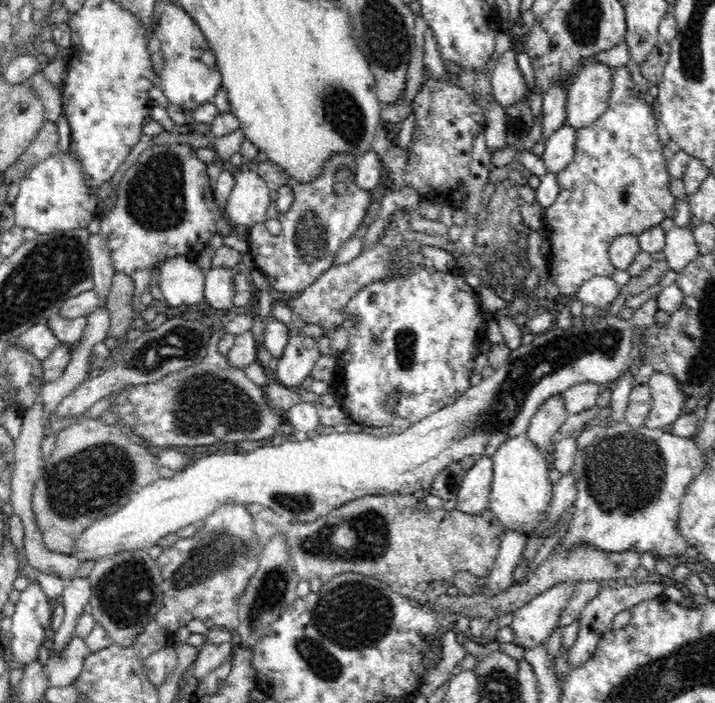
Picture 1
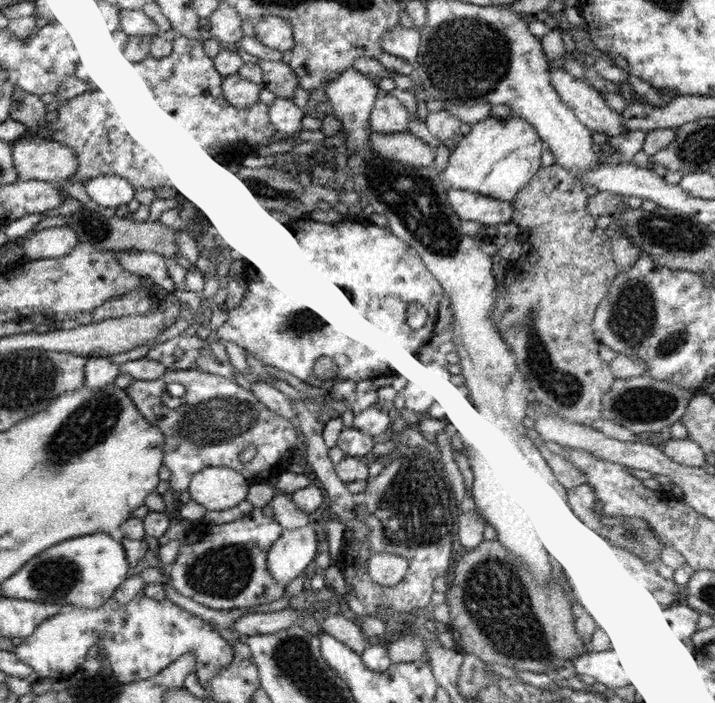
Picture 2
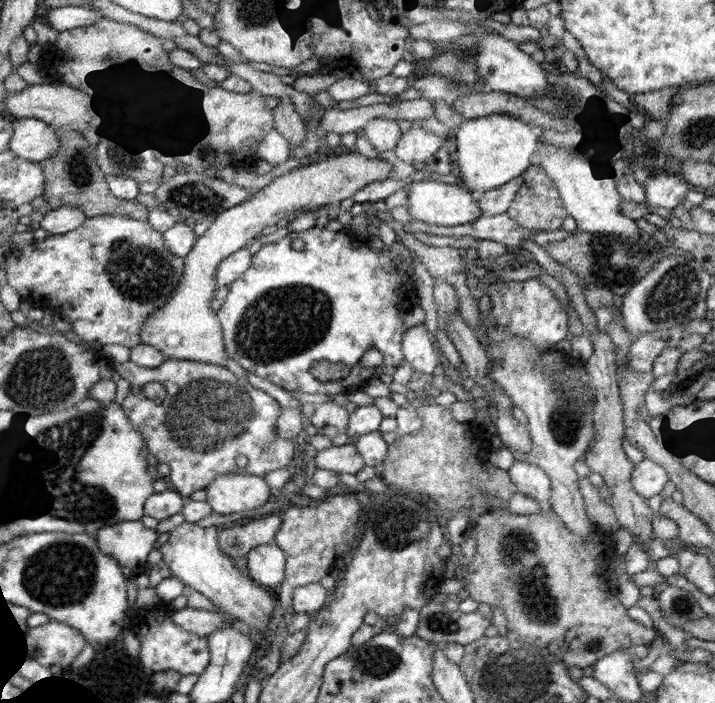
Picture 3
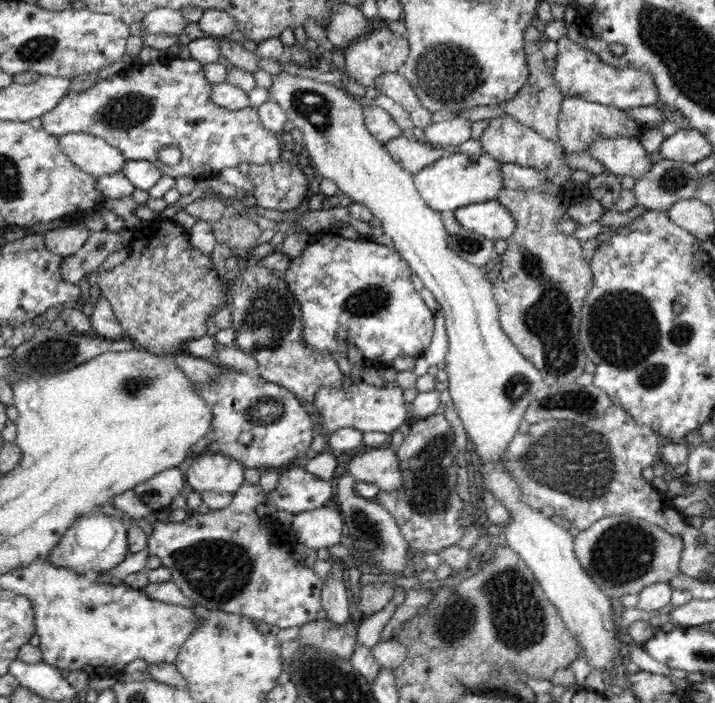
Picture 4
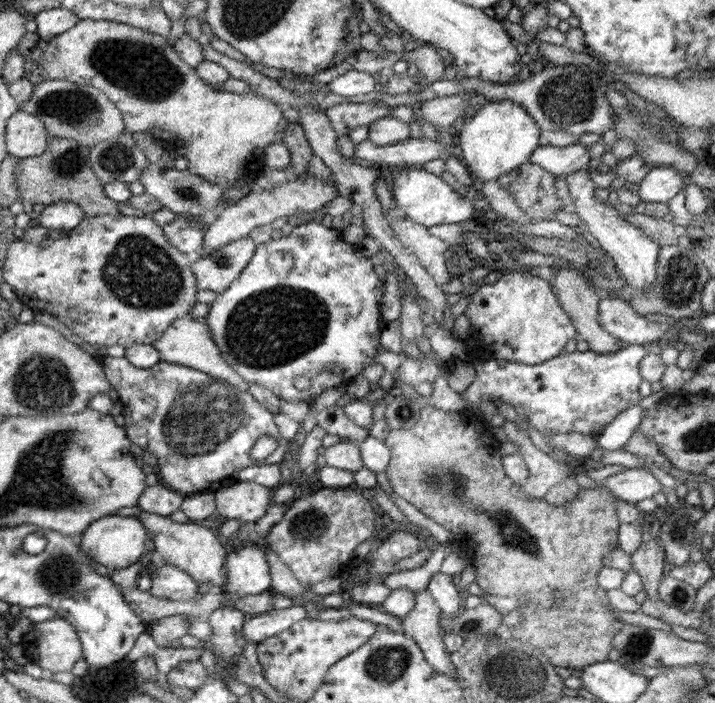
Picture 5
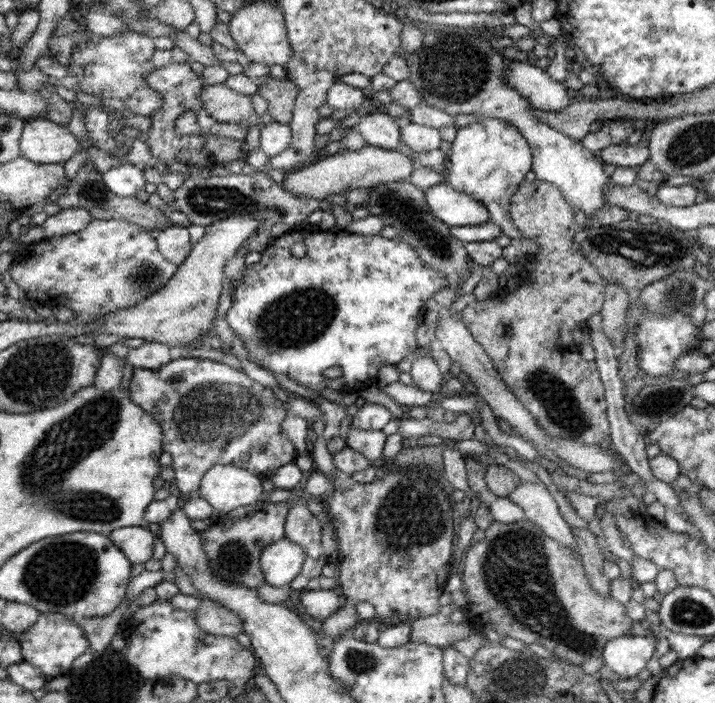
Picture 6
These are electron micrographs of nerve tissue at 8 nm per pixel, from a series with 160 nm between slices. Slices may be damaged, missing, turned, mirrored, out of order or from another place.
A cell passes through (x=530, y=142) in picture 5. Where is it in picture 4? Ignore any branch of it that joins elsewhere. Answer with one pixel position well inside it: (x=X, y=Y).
(x=462, y=179)

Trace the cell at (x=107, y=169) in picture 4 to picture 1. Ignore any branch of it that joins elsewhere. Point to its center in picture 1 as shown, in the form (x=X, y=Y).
(x=586, y=101)

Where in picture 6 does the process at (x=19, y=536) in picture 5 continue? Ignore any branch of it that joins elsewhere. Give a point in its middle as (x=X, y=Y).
(x=82, y=575)

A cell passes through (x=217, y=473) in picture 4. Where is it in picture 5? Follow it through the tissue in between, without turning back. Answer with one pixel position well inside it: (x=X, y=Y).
(x=245, y=502)

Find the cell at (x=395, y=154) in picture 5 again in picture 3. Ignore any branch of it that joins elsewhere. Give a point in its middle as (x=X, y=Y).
(x=418, y=145)

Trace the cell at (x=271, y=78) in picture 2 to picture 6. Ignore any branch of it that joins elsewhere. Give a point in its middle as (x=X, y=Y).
(x=281, y=94)

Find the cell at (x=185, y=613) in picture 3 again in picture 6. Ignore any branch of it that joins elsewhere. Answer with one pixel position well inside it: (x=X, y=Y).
(x=213, y=619)

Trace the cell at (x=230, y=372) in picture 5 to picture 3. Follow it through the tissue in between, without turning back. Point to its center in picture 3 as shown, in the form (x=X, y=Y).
(x=187, y=330)

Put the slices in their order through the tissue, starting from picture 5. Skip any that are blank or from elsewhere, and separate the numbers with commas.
5, 3, 6, 2, 1, 4

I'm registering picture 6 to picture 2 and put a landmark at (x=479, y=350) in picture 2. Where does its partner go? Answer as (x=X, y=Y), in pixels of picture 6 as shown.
(x=472, y=356)

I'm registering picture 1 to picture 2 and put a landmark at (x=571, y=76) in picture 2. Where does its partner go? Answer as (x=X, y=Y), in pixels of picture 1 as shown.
(x=595, y=577)

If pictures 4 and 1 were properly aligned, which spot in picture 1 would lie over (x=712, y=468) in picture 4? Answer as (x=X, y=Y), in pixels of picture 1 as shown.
(x=202, y=691)

